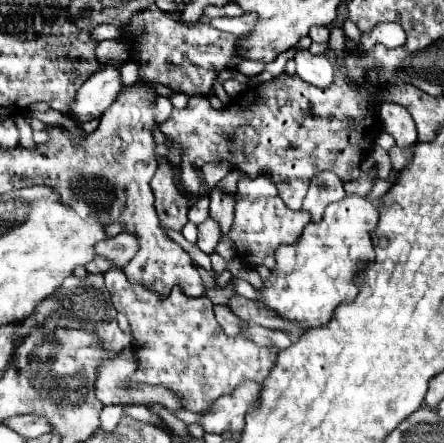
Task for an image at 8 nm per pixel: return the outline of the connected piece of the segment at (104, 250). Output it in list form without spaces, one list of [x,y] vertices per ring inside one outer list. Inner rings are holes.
[[[121,231],[117,237],[99,241],[95,245],[95,253],[113,261],[117,269],[123,269],[133,259],[133,255],[137,253],[135,249],[137,249],[137,239],[125,231]]]

